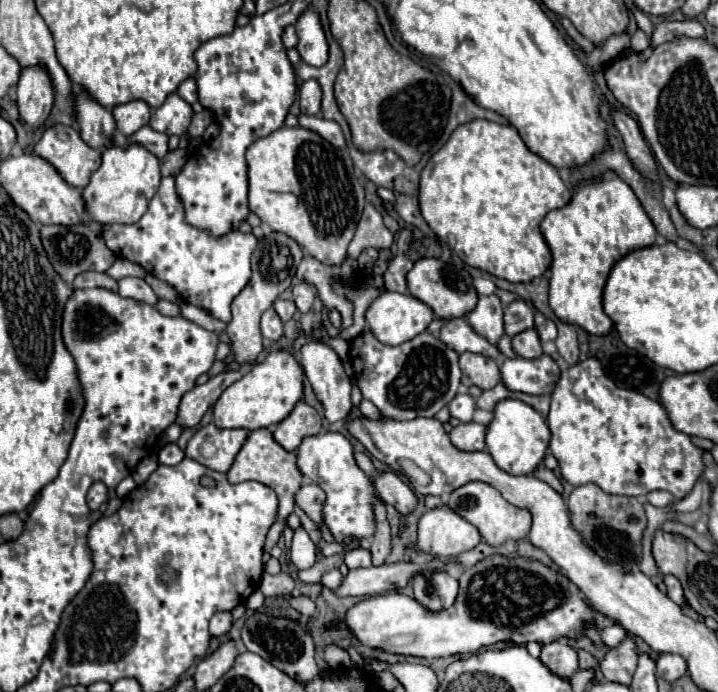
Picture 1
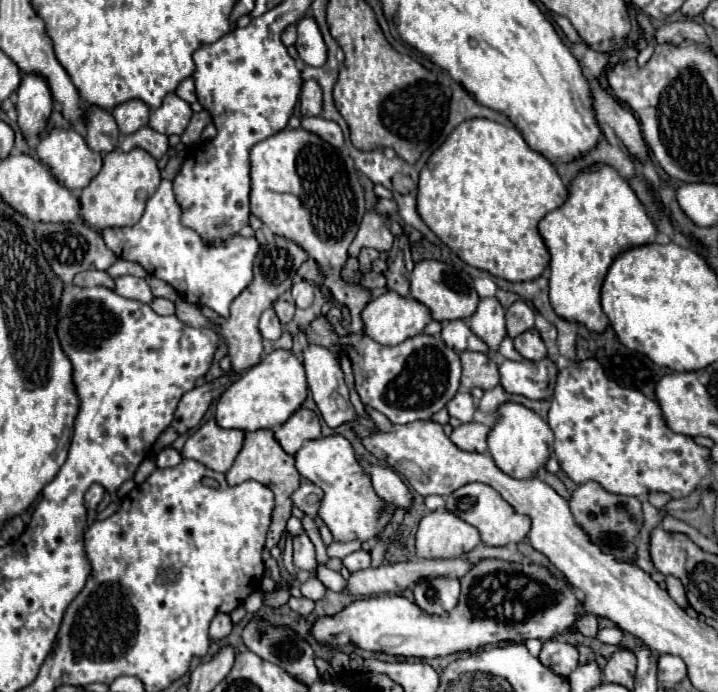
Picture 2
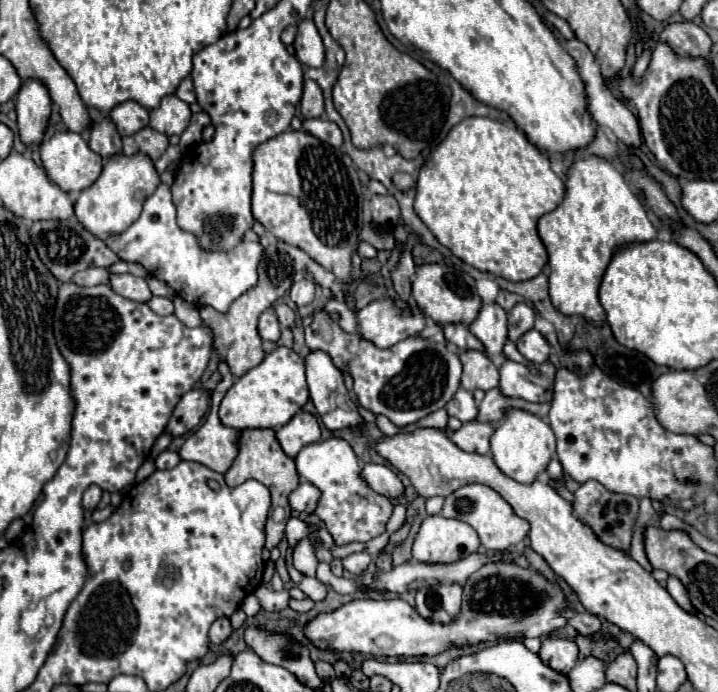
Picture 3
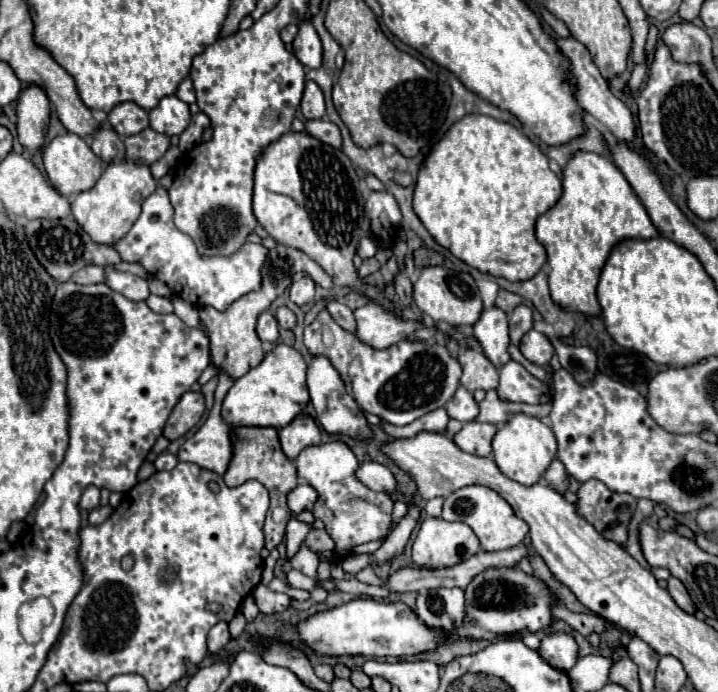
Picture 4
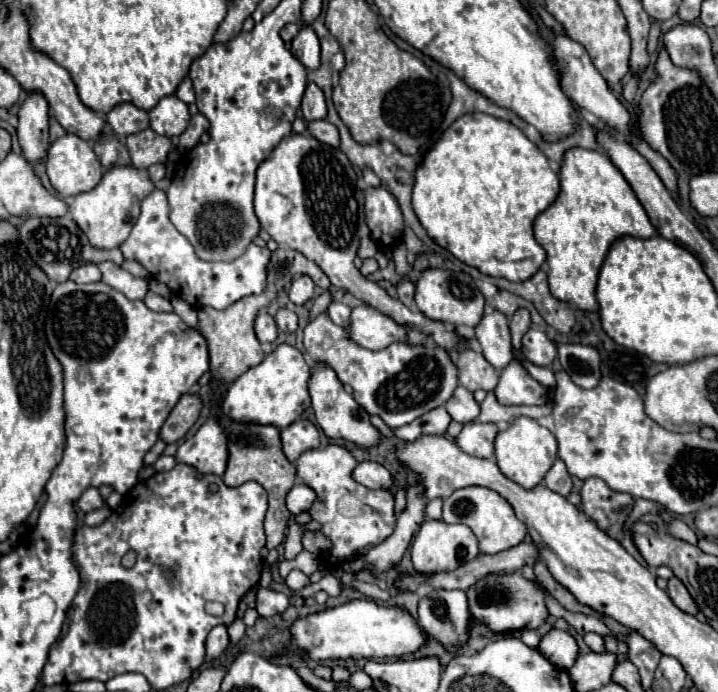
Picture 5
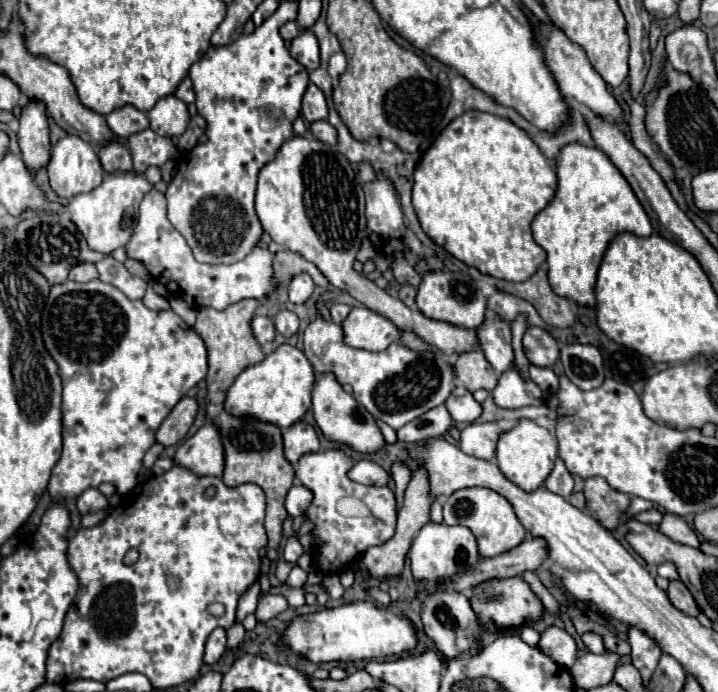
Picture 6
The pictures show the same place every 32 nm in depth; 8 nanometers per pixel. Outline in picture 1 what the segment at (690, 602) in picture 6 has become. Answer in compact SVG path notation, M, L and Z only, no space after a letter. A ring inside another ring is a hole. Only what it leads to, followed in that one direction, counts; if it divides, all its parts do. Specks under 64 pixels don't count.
M667 575L664 576L664 582L666 582L666 593L678 606L686 606L686 600L684 600L684 590L682 590L682 584L678 578Z

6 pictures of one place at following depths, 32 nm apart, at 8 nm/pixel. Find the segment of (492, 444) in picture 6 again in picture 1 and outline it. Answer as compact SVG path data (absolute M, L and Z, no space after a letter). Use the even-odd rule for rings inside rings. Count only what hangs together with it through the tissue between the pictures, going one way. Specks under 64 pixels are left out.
M476 422L458 424L450 432L450 440L458 450L464 450L464 452L486 450L486 426Z

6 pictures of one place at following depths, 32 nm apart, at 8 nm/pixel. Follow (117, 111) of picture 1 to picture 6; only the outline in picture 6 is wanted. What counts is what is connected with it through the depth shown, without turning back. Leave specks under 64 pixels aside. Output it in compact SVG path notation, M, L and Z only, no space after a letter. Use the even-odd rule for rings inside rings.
M124 106L120 110L114 110L112 114L106 116L106 122L116 136L124 136L124 138L148 128L148 116L136 110L134 106Z

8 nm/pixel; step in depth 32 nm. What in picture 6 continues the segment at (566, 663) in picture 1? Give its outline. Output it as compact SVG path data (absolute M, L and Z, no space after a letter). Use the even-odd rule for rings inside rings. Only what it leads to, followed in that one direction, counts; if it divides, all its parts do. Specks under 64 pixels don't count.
M548 626L542 632L538 648L564 668L570 668L574 664L576 652L578 652L574 638L564 628L558 628L558 626Z

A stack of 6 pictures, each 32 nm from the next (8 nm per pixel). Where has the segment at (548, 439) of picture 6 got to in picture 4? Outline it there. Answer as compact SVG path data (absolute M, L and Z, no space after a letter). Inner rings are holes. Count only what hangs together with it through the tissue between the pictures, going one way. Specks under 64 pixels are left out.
M516 414L512 416L504 428L500 428L492 440L494 448L494 460L498 468L512 480L520 484L536 484L552 460L556 458L556 438L548 426L544 426L538 418L526 416L526 414Z

